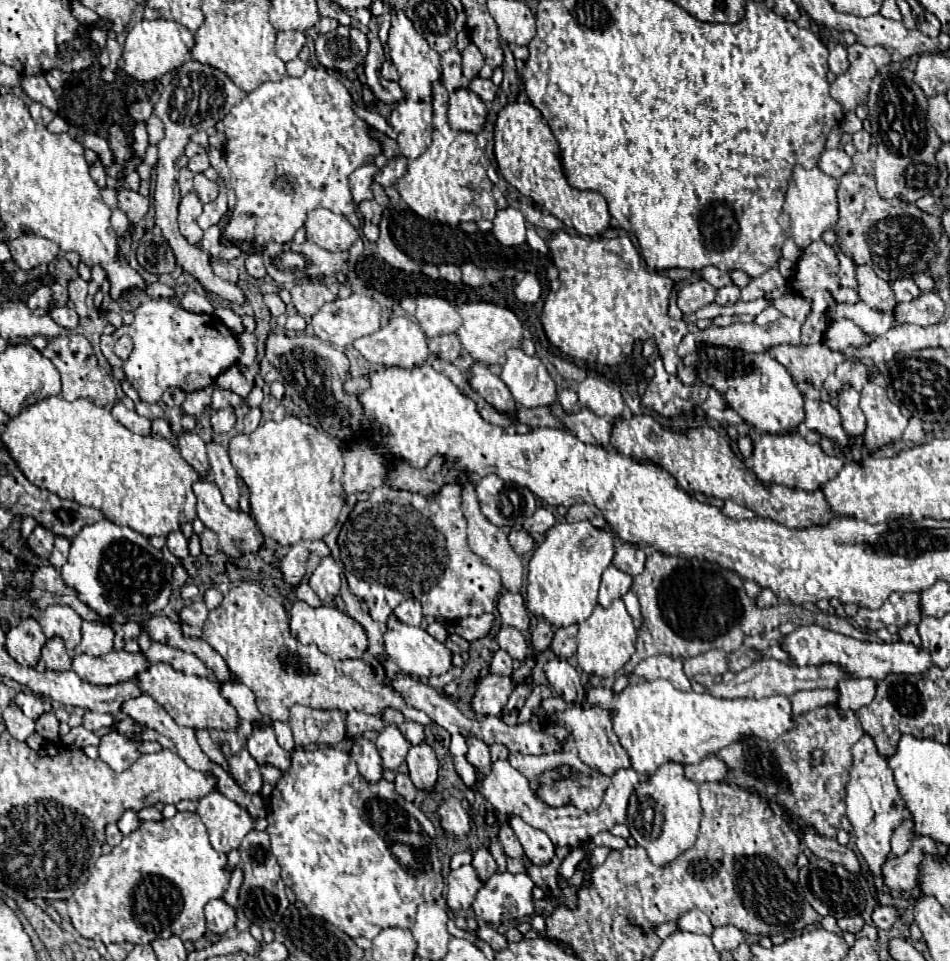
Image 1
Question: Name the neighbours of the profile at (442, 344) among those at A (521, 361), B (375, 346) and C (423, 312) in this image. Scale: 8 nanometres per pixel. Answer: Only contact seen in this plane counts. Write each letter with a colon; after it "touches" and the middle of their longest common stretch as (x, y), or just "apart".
A: apart
B: touches (428, 347)
C: touches (442, 335)

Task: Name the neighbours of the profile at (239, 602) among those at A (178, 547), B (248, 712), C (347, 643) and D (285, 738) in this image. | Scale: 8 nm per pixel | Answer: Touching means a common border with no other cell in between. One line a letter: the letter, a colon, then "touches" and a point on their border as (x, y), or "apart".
A: apart
B: touches (254, 698)
C: touches (313, 643)
D: touches (280, 720)

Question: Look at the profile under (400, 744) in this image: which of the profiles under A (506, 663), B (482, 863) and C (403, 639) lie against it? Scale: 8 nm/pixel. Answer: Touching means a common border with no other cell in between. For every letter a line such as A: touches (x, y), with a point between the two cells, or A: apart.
A: apart
B: apart
C: apart

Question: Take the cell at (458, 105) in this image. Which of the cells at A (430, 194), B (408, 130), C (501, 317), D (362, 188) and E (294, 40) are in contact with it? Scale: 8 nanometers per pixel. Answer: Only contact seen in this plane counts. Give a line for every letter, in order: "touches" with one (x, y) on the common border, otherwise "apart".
A: touches (450, 125)
B: apart
C: apart
D: apart
E: apart

